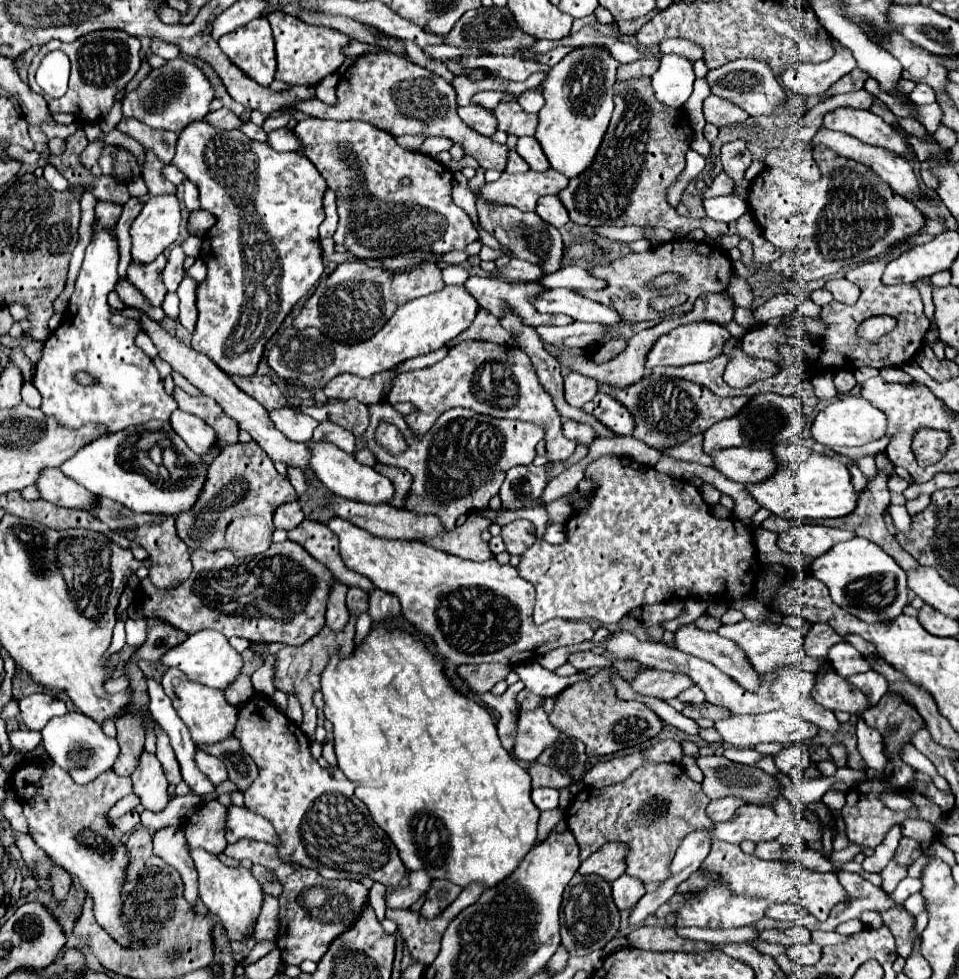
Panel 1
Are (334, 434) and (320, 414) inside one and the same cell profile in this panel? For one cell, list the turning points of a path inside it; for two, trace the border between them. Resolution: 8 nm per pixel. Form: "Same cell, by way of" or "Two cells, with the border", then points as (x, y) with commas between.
Two cells, with the border (319, 423), (322, 423), (324, 421), (333, 421), (333, 423), (337, 423), (343, 426), (344, 429), (350, 430), (355, 437), (356, 453)

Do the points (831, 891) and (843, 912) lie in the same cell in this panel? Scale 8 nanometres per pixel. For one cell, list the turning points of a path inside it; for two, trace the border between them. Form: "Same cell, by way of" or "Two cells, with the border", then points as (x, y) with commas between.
Two cells, with the border (809, 914), (816, 917), (818, 921), (824, 922), (836, 905), (845, 904), (850, 900), (848, 892), (838, 881), (836, 871)

